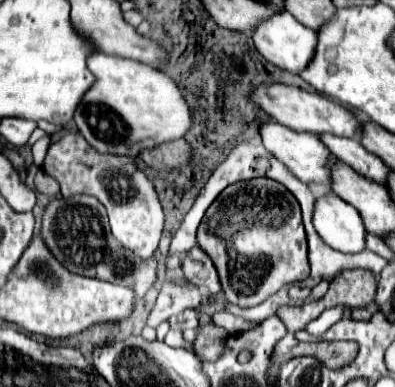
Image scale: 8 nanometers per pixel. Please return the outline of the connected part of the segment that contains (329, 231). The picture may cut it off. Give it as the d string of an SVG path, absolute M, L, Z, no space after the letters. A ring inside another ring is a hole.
M326 193L316 199L312 223L316 233L332 249L338 249L342 253L356 253L366 247L366 229L360 213L334 193Z

